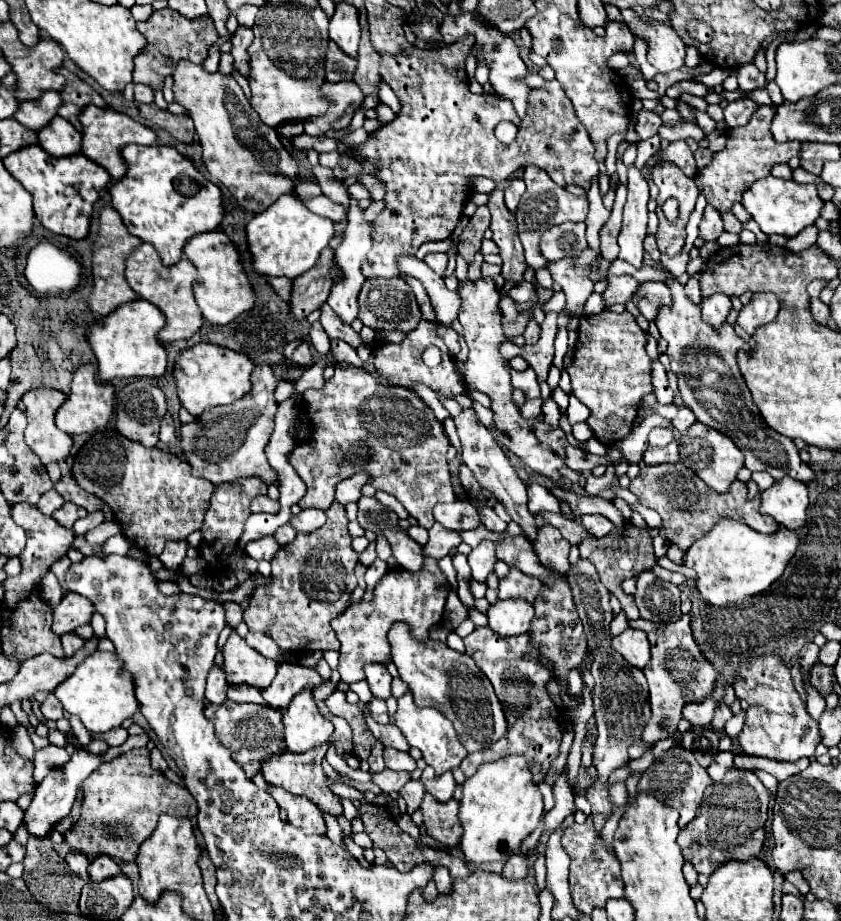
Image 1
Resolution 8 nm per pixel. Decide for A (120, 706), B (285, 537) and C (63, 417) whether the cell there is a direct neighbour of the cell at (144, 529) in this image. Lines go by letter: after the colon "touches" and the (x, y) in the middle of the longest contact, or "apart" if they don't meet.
A: apart
B: apart
C: touches (99, 429)

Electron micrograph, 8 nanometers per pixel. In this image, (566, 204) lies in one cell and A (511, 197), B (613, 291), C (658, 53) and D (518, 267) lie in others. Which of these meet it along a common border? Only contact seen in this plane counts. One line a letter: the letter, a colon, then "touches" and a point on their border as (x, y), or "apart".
A: touches (521, 195)
B: apart
C: apart
D: touches (520, 240)

